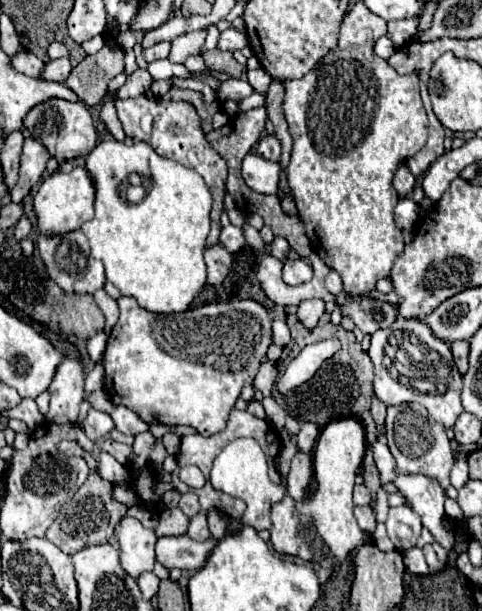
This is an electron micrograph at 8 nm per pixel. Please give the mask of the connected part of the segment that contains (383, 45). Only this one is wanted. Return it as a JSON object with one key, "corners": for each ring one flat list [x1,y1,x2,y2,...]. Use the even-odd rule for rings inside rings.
{"corners":[[381,36,379,40,377,40,377,44,375,44,375,54,379,56,379,58,389,58,393,52,397,50,397,46,387,38,387,36]]}

